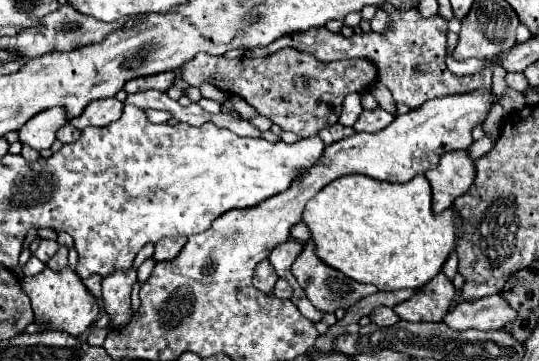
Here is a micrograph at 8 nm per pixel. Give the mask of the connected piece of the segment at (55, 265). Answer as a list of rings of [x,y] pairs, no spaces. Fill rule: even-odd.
[[[61,246],[61,248],[59,248],[59,252],[57,252],[49,262],[47,262],[47,266],[49,266],[49,268],[53,268],[55,272],[61,272],[61,270],[67,266],[67,248],[63,248],[63,246]]]

